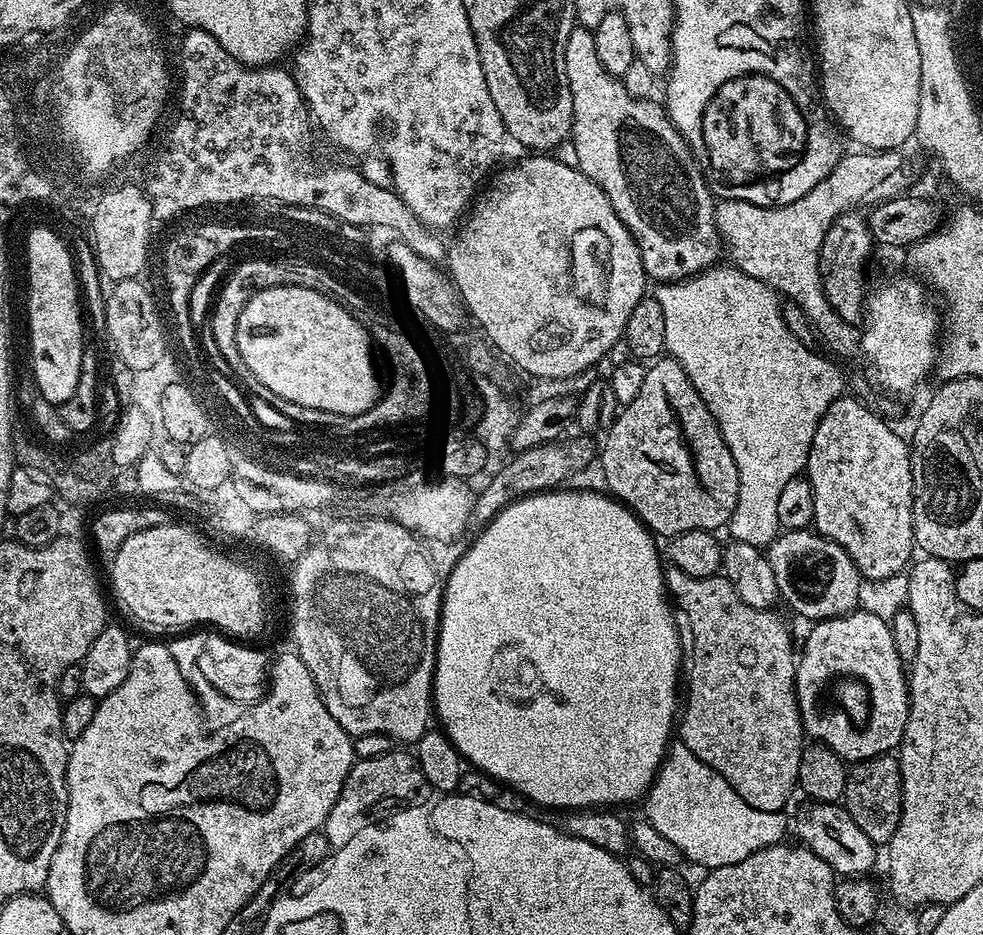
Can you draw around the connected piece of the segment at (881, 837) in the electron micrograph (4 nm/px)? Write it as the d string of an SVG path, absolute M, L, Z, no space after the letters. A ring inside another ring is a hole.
M885 754L853 763L848 768L842 803L850 818L858 822L858 827L862 830L862 834L866 834L866 838L870 838L877 846L887 845L894 830L898 830L902 814L902 778L899 759L895 755Z

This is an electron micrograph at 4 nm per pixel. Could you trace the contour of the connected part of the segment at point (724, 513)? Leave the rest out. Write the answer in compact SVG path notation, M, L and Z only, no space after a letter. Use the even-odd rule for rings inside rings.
M660 358L649 363L646 368L646 382L642 382L642 390L638 390L638 398L634 398L634 402L623 405L619 411L616 421L612 424L612 429L608 432L608 437L604 440L604 449L601 452L599 449L598 452L598 464L600 460L600 468L604 471L604 480L608 483L607 491L615 499L631 508L657 537L671 538L690 530L715 533L716 528L723 529L727 525L728 519L734 514L734 506L738 502L738 466L734 466L734 454L730 454L730 446L726 446L726 438L722 438L722 434L718 430L718 422L714 418L714 414L710 414L710 410L706 406L706 402L702 402L698 390L694 390L694 382L690 382L686 370L682 370L678 361L671 358Z

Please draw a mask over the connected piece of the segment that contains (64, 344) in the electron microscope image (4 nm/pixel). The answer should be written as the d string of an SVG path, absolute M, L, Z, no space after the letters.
M33 232L32 236L32 292L34 292L34 338L32 338L32 345L34 345L34 375L40 376L41 389L46 397L44 404L48 406L62 404L74 394L75 387L78 386L79 374L82 370L83 348L86 343L86 337L84 337L84 324L86 328L86 320L82 315L82 292L78 287L78 268L74 263L73 249L71 247L68 249L64 245L62 237L63 235L60 232L54 234L49 234L49 232Z

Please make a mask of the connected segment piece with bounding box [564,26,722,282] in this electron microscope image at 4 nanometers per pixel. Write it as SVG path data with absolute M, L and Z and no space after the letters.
M573 28L570 38L566 38L564 57L566 78L574 98L570 141L578 154L576 167L610 198L610 206L614 206L614 212L622 218L642 254L645 277L652 282L687 280L713 267L719 261L716 259L722 256L720 231L716 229L717 201L687 142L672 125L663 103L655 99L639 100L626 94L623 79L611 76L602 62L598 62L598 54L594 54L594 34L590 29Z

